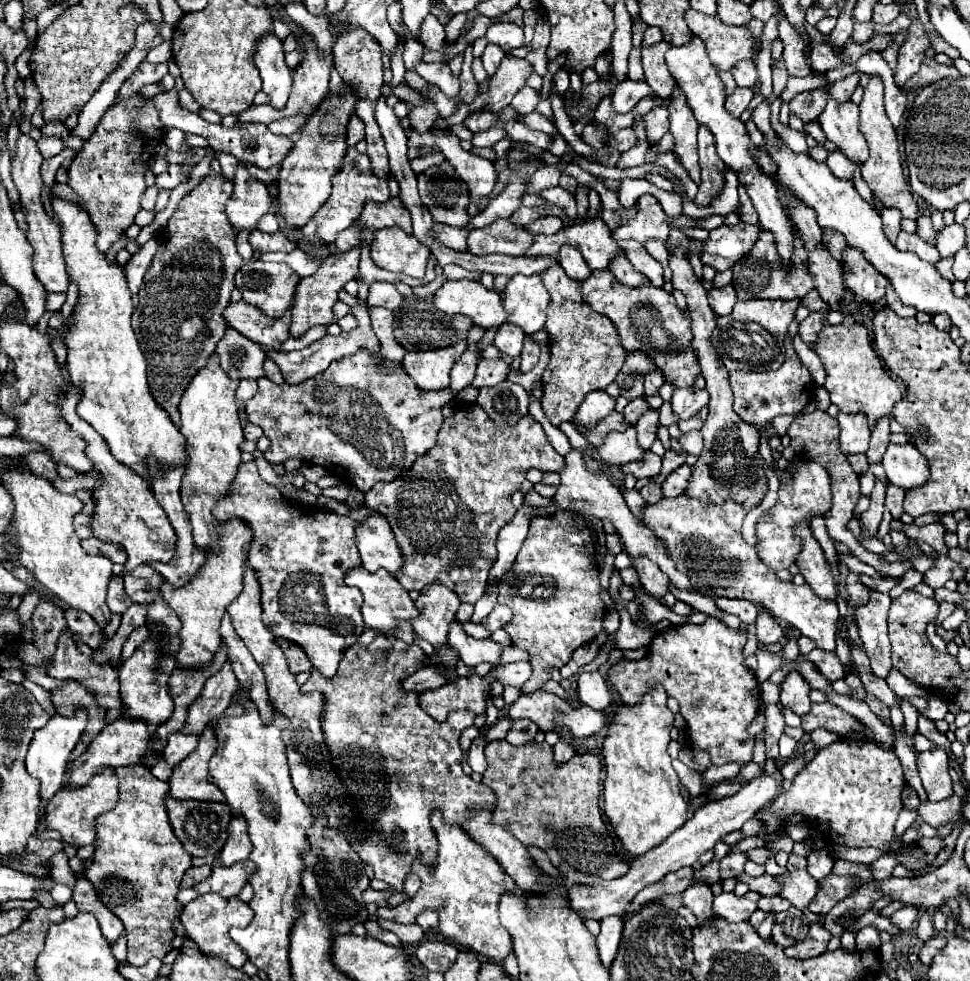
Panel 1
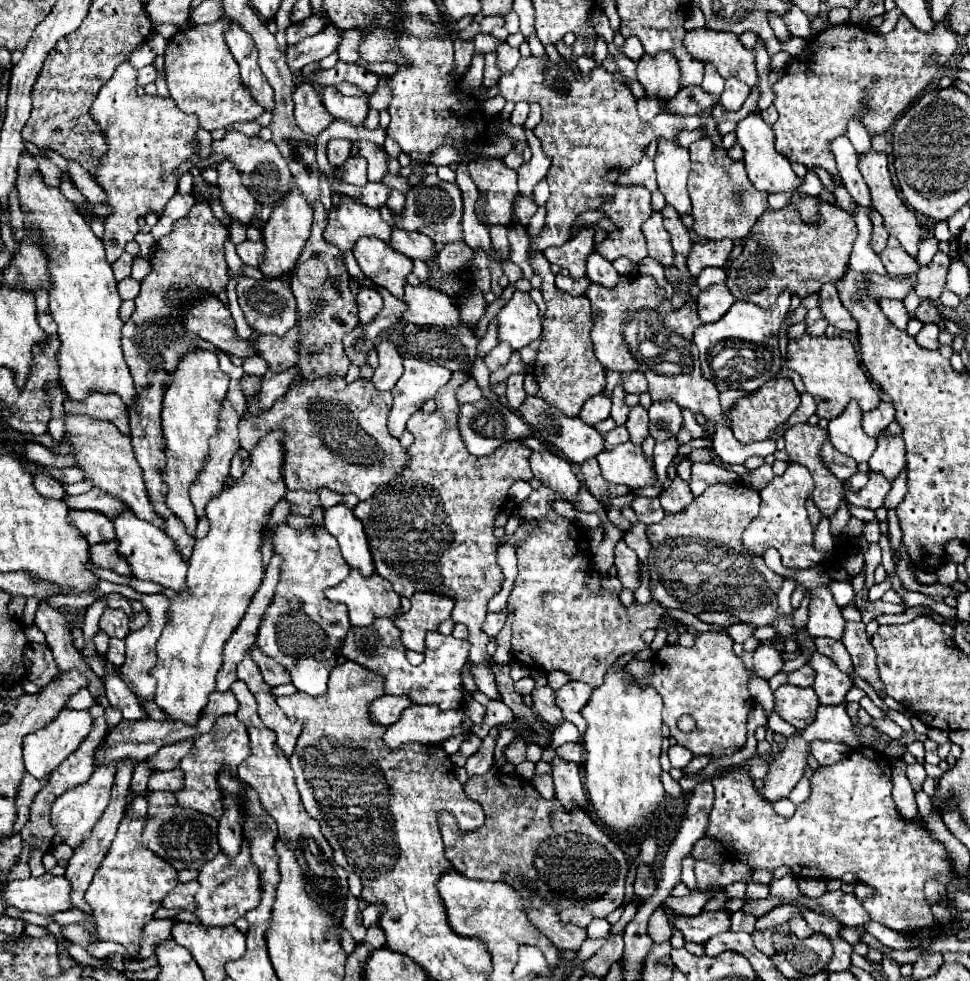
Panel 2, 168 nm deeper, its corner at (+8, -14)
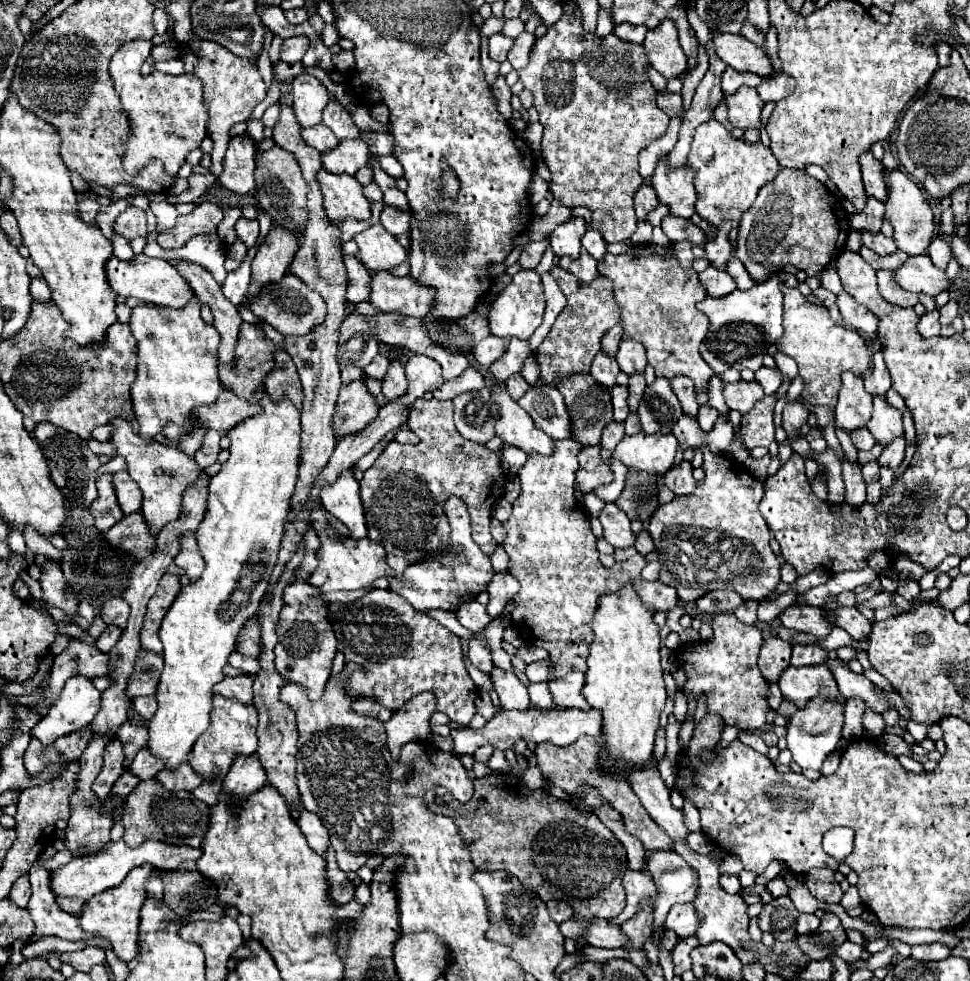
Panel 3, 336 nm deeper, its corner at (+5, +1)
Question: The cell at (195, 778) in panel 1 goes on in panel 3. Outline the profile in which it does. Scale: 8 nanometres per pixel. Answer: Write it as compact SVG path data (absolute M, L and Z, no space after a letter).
M214 695L214 707L212 707L212 723L210 727L196 739L190 755L188 755L188 763L192 765L192 769L204 779L200 787L196 787L192 793L208 803L208 805L216 805L218 803L218 793L222 789L220 779L226 777L228 767L232 767L234 759L240 755L252 755L258 747L258 737L256 737L256 713L254 713L254 705L244 705L240 701L234 699L226 699L226 697L218 697Z

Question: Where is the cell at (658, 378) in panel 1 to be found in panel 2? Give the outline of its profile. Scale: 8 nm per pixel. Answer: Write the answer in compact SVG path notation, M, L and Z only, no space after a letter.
M643 372L623 374L621 376L621 382L623 382L625 392L629 392L629 394L643 394L647 390L647 380L645 380Z

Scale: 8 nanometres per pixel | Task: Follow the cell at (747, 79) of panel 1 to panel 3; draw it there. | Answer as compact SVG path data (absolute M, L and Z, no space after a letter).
M728 67L724 73L722 73L722 91L726 95L730 93L736 93L742 85L746 87L758 87L758 81L762 81L760 75L754 75L754 73L742 73L742 71L736 71L732 67Z

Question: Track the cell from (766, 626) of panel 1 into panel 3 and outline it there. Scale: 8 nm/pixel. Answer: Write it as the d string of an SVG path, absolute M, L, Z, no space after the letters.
M770 637L764 641L760 655L758 655L758 667L768 683L776 683L780 673L790 665L792 645L788 641L782 641L780 637Z

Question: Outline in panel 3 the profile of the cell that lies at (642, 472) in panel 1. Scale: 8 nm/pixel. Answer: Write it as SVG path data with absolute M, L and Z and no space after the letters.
M586 445L578 453L580 469L576 473L576 485L590 493L602 483L612 483L614 473L610 469L610 463L606 463L600 457L600 445Z

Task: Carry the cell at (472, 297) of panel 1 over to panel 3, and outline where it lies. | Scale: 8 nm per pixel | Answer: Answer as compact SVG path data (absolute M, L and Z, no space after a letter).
M390 271L374 273L370 303L384 313L424 319L434 305L436 291L430 285L418 283L410 275L396 277Z

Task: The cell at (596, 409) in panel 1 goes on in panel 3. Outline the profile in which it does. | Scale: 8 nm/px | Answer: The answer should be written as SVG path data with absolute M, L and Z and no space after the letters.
M598 353L592 361L592 369L590 375L608 391L612 391L612 387L616 385L616 375L620 373L618 363L614 357L608 357L604 353Z

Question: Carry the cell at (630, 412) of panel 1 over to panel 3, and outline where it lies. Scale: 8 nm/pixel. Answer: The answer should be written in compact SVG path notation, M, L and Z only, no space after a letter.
M610 421L604 431L602 431L602 459L610 459L610 453L614 451L614 447L618 445L618 441L624 437L624 423L622 421Z

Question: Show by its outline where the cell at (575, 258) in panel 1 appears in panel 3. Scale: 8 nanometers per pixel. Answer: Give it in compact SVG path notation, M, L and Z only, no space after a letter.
M582 249L578 259L570 259L570 257L562 257L560 259L560 267L568 273L572 273L574 277L582 279L584 283L594 281L600 273L598 273L598 261L594 261L594 257L590 257L590 253L586 253Z

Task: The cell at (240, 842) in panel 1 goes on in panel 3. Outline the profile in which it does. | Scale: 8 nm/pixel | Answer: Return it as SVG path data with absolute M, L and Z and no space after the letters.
M254 755L238 757L222 783L222 791L232 799L246 799L260 791L266 783L266 773L262 773L262 765L258 765L258 759Z

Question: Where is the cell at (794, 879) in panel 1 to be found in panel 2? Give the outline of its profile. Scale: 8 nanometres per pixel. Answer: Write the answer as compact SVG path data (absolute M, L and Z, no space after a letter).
M793 918L793 920L789 922L789 928L791 928L791 932L793 932L797 938L807 938L807 936L813 934L813 930L807 926L807 922L805 922L803 918Z

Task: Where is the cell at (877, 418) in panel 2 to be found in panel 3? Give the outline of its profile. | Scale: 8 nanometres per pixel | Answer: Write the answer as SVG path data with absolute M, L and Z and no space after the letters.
M874 353L872 369L866 375L864 385L866 385L866 391L870 395L886 395L886 391L890 389L890 375L888 375L888 369L884 365L882 353Z

